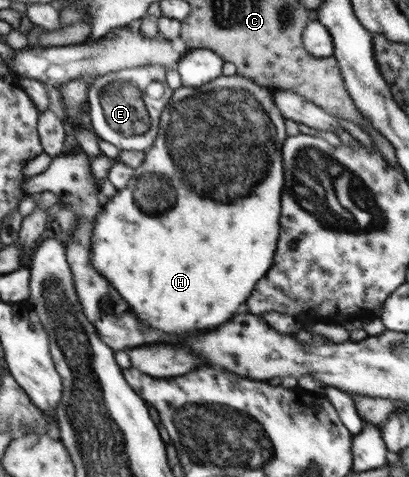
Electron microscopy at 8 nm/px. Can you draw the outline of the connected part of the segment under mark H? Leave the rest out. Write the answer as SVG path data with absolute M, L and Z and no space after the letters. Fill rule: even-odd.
M222 74L214 81L205 83L200 87L185 88L181 86L173 91L168 105L161 113L158 135L153 140L152 147L145 151L144 161L135 168L135 174L130 179L130 183L126 187L117 190L116 194L103 205L102 211L97 215L91 235L92 265L122 295L125 302L132 307L132 311L138 316L140 323L144 321L146 325L152 325L156 329L164 331L164 335L170 333L174 337L184 335L184 333L198 333L198 331L214 329L218 325L222 325L224 321L233 318L238 307L247 301L247 298L254 291L254 287L272 267L280 233L281 195L282 187L284 187L281 149L284 140L288 136L284 126L285 121L281 111L274 103L269 88L262 87L237 74L232 76ZM192 179L194 179L194 187L196 187L194 191L198 191L198 193L204 191L208 195L190 195L188 191L182 191L182 187L186 187L186 183L192 185ZM224 179L244 179L244 181L232 181L232 183L228 181L230 193L222 193Z

